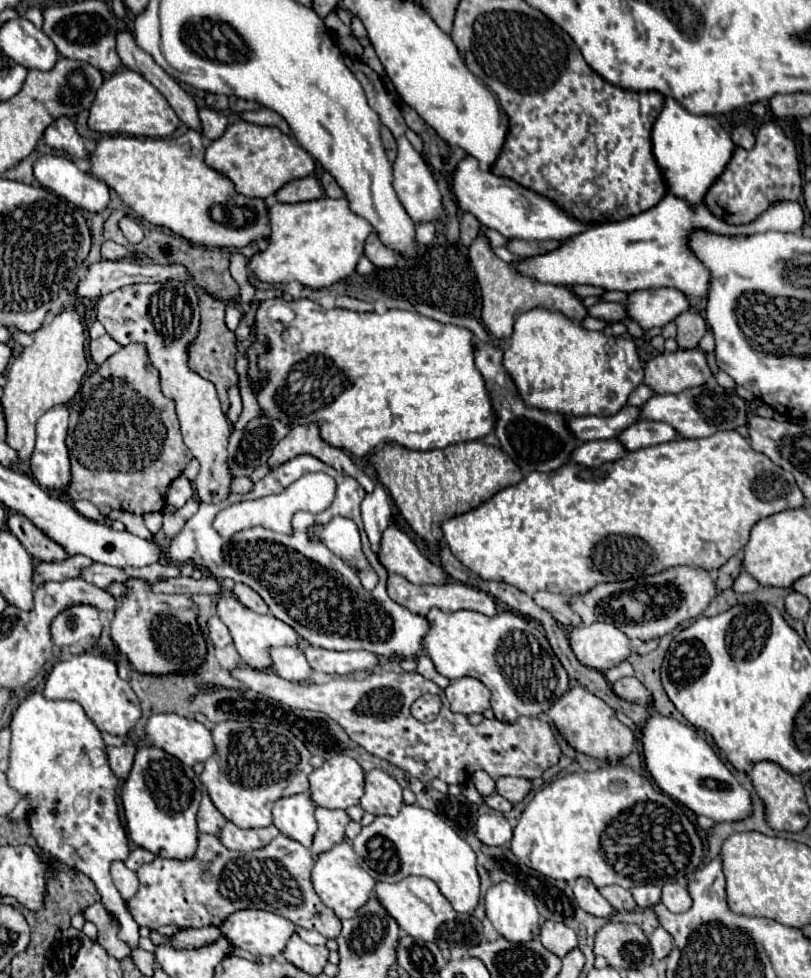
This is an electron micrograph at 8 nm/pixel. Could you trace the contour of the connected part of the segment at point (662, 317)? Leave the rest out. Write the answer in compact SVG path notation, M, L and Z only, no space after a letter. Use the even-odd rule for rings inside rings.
M663 287L629 293L625 307L627 317L647 331L651 327L663 327L673 321L677 315L689 309L689 301L681 291Z

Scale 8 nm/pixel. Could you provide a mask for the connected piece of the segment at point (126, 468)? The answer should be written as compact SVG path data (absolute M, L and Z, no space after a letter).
M127 345L111 355L95 373L91 373L75 403L71 405L67 449L71 459L71 483L65 487L65 497L75 503L79 499L91 501L105 517L113 509L123 509L135 515L161 511L165 507L165 493L169 483L181 475L185 465L193 459L179 433L175 405L161 393L159 373L147 361L145 345Z

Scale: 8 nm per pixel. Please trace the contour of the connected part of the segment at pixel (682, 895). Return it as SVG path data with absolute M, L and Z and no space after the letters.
M665 883L661 903L673 913L683 913L691 907L691 897L689 897L687 889L681 887L679 883Z

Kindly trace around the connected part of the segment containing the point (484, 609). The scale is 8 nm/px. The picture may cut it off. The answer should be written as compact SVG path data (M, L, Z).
M389 575L387 591L395 603L403 605L405 609L409 609L417 615L427 615L431 607L439 607L445 613L453 613L457 609L471 609L471 611L479 611L489 617L497 613L497 603L487 591L481 591L477 587L471 587L471 585L465 585L459 581L451 581L451 583L443 583L443 585L413 585L401 575Z

